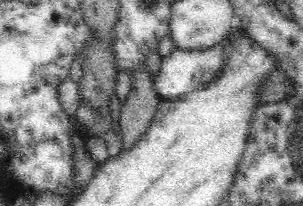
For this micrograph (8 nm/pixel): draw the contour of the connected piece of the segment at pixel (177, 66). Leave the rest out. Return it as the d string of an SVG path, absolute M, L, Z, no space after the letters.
M229 34L224 40L220 40L218 44L205 51L182 51L176 47L170 56L162 60L160 72L154 83L154 90L161 96L162 100L174 101L194 88L204 88L206 84L212 83L212 80L220 75L221 69L225 66L224 56L227 52L228 39L231 39Z

